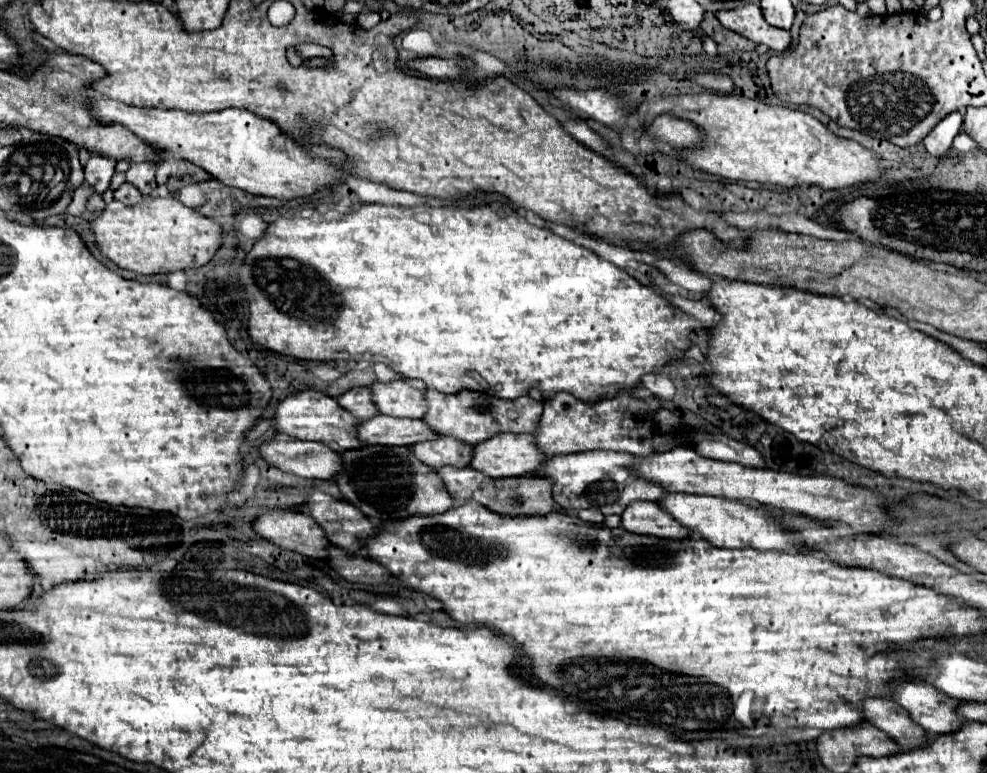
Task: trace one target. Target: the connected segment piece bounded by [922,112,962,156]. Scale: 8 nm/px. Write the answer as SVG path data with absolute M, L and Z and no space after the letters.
M952 112L950 116L942 118L928 132L928 136L922 140L922 144L926 146L926 150L932 156L944 156L948 152L948 148L952 146L954 136L960 132L960 128L962 128L962 114L960 112Z

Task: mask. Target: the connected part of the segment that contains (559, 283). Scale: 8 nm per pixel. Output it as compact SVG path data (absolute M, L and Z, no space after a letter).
M362 204L362 208L352 210L350 214L340 214L334 208L322 214L322 222L312 222L304 218L278 218L272 222L262 240L258 240L246 256L246 262L240 266L240 282L244 286L246 298L250 302L250 324L248 332L254 342L260 346L302 358L302 360L368 360L384 362L398 374L406 378L418 378L428 388L434 388L444 394L458 394L460 390L488 392L504 400L516 400L520 396L532 396L540 402L554 398L558 392L570 392L578 400L588 404L600 402L602 398L612 398L622 390L632 390L642 382L642 376L664 370L672 362L668 346L678 352L690 348L690 338L698 330L704 330L704 324L690 320L680 308L670 304L656 290L640 284L630 274L622 272L614 264L600 258L596 252L582 248L570 240L564 240L556 234L550 234L544 228L532 226L506 206L498 210L482 208L430 208L430 206L384 206L384 204Z

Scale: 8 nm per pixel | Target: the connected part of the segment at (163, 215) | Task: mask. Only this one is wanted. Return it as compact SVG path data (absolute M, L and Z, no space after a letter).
M170 196L144 198L132 208L112 200L106 204L104 214L84 214L82 218L92 224L102 256L110 258L116 266L132 270L140 276L202 268L222 246L222 226L216 220L202 216L194 208L188 208Z

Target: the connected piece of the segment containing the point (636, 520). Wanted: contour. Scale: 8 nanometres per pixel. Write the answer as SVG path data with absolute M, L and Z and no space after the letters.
M632 502L622 514L622 526L634 534L646 534L656 538L684 540L690 536L688 528L682 528L662 506L656 502Z

